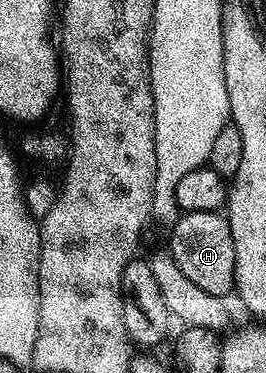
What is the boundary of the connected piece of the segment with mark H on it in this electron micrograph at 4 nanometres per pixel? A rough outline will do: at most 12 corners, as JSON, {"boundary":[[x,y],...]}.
{"boundary":[[182,213],[167,249],[191,283],[228,299],[235,240],[224,213]]}

